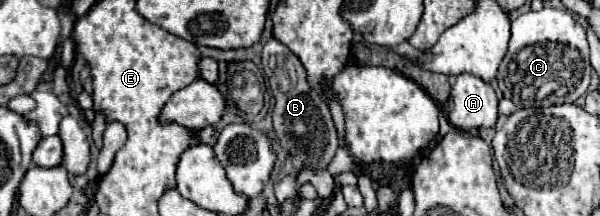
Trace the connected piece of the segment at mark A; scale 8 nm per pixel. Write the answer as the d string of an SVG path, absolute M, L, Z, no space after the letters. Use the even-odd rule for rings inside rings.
M458 74L446 102L448 120L460 130L490 128L498 120L498 98L490 84L474 74Z

